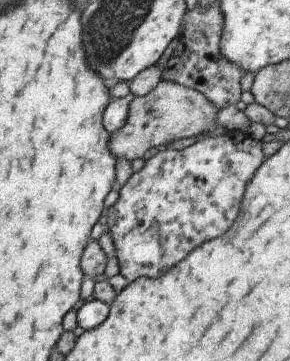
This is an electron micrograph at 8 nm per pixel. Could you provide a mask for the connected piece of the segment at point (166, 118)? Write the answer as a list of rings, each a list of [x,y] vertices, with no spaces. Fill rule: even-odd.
[[[161,79],[147,94],[133,97],[128,104],[125,124],[109,135],[108,149],[114,157],[145,158],[173,140],[199,136],[214,130],[218,110],[198,90],[188,89],[176,82]]]

